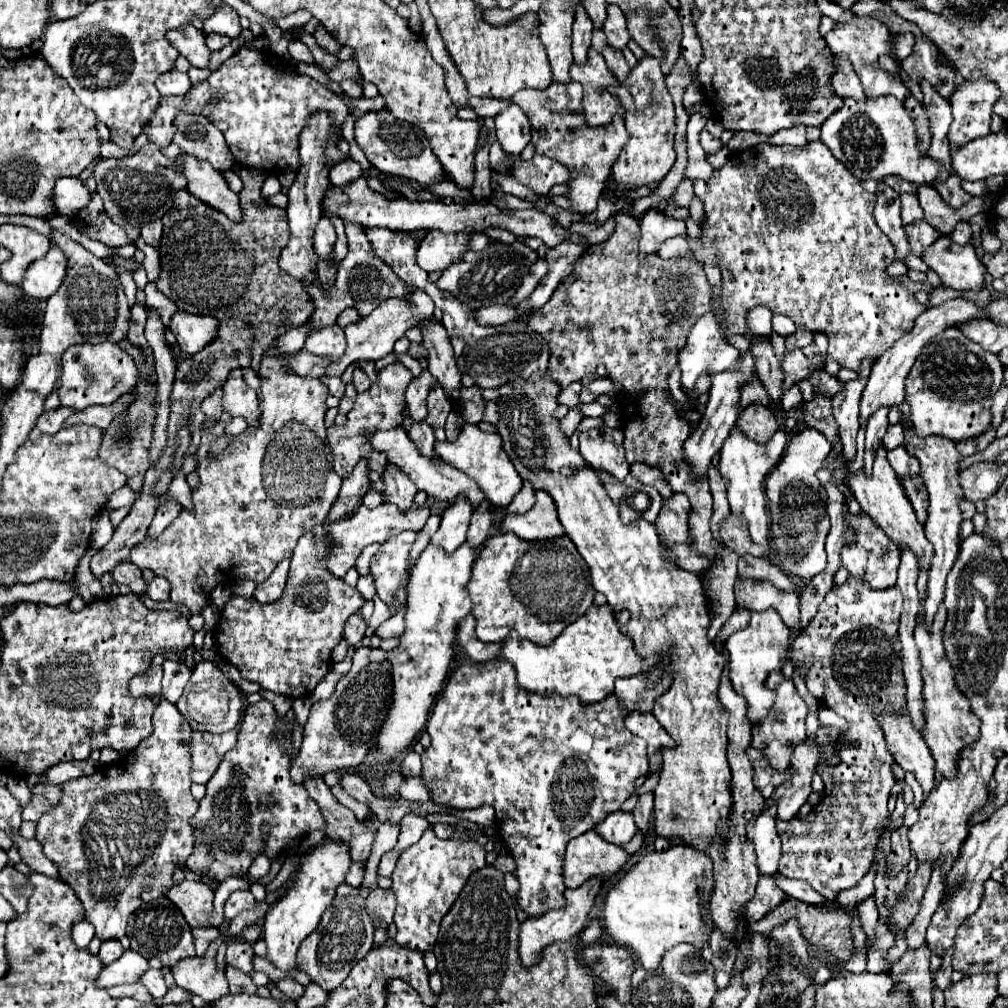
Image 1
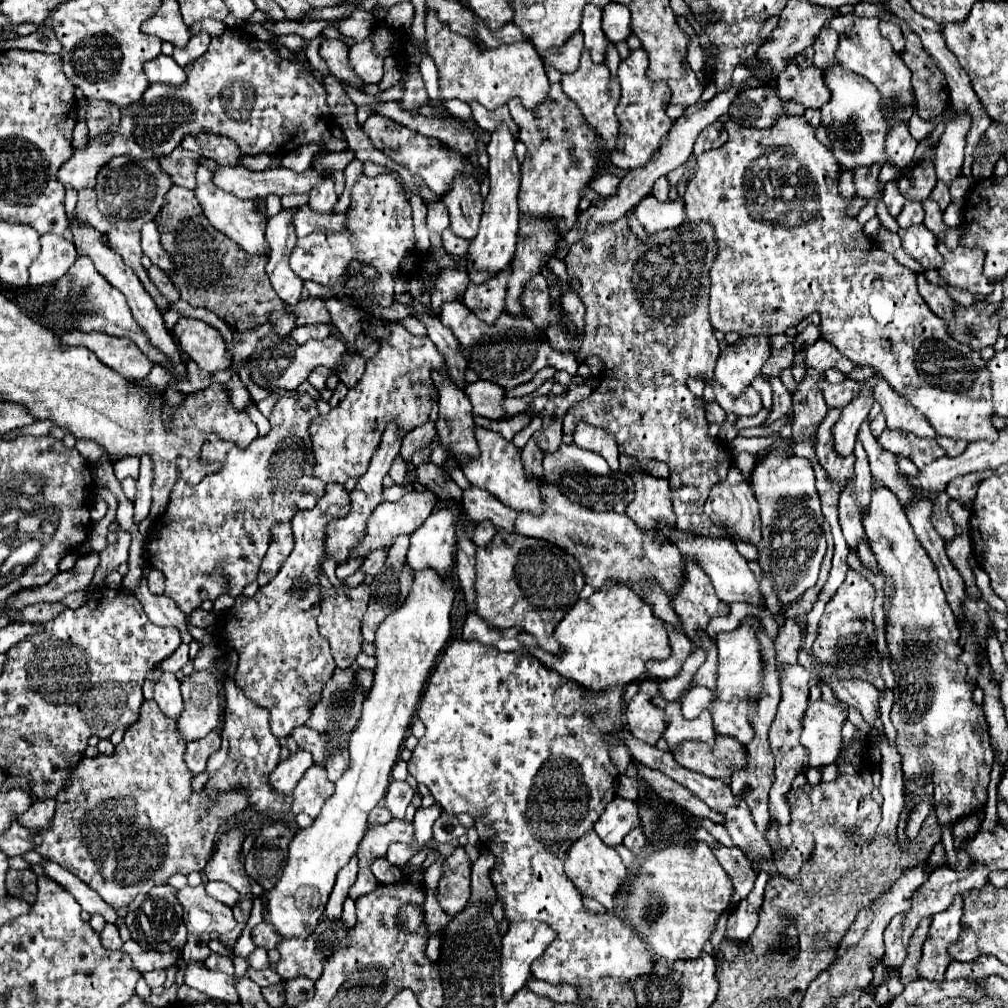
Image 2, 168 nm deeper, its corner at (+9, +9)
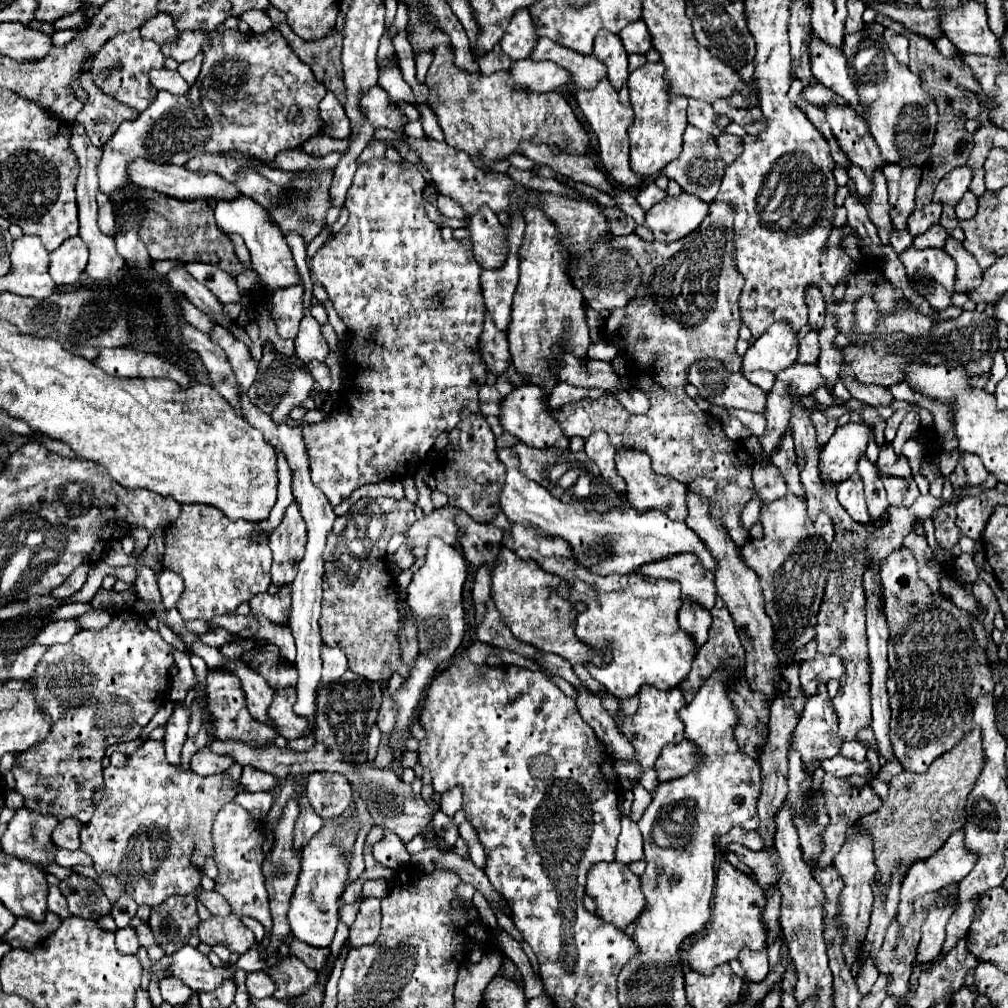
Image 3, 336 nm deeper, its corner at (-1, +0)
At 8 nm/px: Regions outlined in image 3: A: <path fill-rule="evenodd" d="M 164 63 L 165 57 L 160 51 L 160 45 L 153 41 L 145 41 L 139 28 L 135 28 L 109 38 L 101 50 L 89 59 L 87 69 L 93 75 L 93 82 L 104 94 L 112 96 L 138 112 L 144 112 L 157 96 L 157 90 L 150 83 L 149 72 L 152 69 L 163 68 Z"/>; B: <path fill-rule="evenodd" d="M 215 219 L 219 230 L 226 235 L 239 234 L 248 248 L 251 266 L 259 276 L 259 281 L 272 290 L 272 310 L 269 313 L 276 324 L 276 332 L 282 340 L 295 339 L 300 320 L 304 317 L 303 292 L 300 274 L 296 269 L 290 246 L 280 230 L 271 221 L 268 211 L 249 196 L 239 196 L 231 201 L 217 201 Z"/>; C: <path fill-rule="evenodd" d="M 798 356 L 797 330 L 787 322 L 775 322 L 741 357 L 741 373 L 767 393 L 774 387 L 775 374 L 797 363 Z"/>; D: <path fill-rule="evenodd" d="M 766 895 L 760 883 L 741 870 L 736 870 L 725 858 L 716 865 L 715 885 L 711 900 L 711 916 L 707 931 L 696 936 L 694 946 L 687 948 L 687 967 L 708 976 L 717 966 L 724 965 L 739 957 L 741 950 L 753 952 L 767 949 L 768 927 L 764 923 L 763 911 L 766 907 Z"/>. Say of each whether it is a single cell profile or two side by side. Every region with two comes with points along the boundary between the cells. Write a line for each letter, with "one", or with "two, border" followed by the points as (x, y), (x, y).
A: one
B: two, border (300, 283), (277, 288), (272, 291)
C: two, border (743, 374), (760, 369), (774, 375)
D: one

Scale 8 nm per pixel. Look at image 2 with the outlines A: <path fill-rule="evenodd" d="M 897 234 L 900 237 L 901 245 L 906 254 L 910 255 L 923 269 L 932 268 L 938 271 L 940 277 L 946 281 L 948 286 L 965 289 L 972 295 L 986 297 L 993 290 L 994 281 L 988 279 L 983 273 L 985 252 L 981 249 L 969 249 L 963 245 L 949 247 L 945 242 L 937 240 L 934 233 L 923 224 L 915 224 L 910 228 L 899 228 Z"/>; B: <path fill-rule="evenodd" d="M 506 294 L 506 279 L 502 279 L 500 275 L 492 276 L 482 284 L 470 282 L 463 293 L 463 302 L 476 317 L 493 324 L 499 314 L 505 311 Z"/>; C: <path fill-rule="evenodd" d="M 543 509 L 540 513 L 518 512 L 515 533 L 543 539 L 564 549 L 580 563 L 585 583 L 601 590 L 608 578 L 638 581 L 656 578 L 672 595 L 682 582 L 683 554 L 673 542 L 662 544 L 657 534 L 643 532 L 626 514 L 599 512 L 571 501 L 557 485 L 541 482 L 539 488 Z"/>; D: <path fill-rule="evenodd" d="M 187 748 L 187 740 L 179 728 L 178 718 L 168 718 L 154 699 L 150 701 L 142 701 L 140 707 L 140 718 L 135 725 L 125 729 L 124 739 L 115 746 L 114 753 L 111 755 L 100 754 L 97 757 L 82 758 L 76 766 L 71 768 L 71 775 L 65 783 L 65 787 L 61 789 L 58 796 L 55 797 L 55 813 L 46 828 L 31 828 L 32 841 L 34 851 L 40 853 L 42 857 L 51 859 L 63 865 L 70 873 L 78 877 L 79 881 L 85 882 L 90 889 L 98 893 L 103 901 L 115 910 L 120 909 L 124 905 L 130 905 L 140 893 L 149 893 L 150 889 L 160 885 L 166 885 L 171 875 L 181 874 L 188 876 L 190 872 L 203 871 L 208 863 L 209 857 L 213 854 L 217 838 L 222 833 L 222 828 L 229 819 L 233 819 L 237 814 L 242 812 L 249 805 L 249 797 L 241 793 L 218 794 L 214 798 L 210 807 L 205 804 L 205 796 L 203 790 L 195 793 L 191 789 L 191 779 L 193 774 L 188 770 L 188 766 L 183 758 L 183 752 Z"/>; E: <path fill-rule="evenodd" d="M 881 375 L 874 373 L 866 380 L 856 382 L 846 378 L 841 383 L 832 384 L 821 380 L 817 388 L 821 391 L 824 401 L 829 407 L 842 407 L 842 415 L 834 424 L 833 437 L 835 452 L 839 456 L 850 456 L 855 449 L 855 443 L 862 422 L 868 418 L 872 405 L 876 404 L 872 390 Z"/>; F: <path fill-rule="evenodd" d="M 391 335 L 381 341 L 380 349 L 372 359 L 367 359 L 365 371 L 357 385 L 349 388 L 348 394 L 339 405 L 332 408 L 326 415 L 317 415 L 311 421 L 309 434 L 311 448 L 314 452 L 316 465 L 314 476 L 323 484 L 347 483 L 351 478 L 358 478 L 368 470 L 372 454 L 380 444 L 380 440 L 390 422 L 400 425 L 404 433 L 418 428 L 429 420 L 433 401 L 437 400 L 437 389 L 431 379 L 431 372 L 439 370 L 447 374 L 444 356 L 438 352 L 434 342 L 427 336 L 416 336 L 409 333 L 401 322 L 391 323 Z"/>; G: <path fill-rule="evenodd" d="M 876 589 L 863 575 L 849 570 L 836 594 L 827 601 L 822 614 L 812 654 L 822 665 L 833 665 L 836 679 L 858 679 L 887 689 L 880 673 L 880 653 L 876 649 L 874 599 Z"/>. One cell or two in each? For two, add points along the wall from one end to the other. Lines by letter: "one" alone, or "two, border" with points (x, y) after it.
A: two, border (937, 240), (935, 248), (942, 258), (942, 263), (937, 270)
B: one
C: one
D: one
E: two, border (862, 383), (857, 394), (843, 408)
F: one
G: one

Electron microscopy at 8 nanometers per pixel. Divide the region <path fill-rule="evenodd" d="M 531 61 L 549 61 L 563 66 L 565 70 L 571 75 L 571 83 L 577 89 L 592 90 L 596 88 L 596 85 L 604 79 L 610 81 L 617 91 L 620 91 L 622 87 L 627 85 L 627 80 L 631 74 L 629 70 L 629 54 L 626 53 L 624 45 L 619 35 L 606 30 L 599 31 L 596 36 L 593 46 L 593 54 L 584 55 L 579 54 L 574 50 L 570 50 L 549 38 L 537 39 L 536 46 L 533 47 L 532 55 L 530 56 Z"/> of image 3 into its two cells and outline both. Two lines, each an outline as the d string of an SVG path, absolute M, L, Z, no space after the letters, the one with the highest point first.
M606 30L599 31L593 46L593 56L607 68L607 79L617 91L627 85L631 74L629 54L626 53L619 35Z
M549 38L537 39L533 47L531 61L549 61L563 66L571 75L571 83L577 89L592 90L604 79L607 79L607 68L593 54L579 54Z

